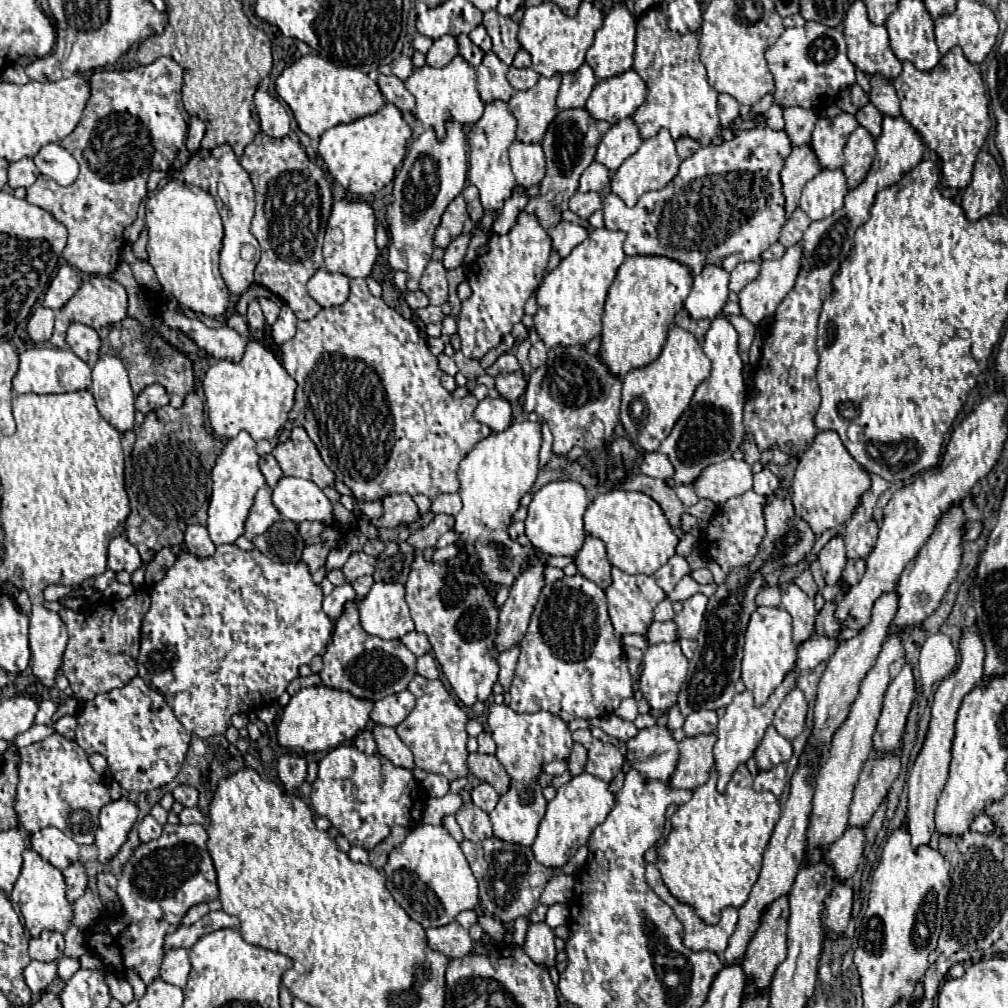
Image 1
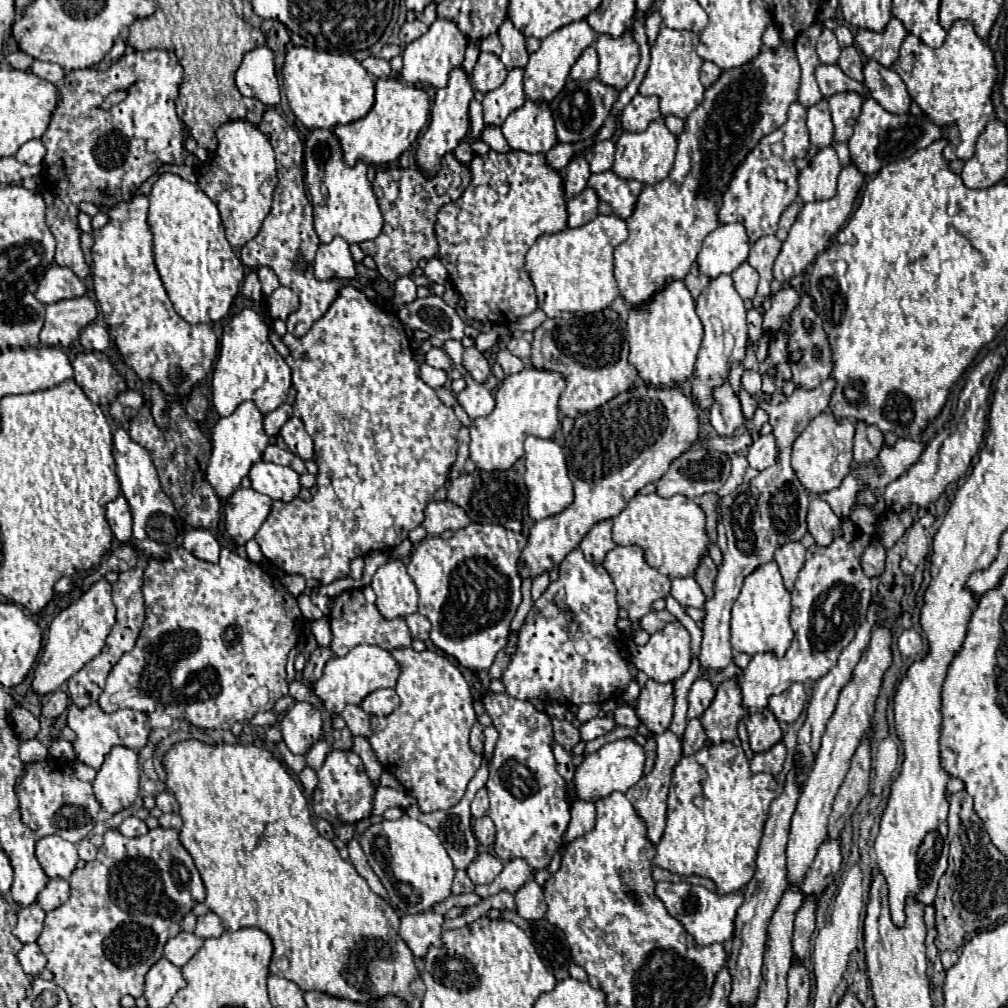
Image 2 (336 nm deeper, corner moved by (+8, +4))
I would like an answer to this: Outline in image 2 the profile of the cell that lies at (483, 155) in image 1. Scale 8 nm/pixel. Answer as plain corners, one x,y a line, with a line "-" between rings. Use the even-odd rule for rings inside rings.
512,69
502,83
502,87
484,95
484,123
492,127
500,127
510,113
520,109
526,101
524,87
522,87
522,69

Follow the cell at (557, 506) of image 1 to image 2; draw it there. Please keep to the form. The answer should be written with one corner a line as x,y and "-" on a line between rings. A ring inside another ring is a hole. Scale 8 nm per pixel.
528,437
524,443
524,449
526,449
524,481
528,489
528,517
534,521
540,521
562,513
574,501
572,481
568,479
566,459
562,449
552,439
538,439
538,437

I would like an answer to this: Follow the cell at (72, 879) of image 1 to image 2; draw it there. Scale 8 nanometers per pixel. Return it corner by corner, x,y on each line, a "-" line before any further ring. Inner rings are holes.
50,879
48,885
40,891
36,903
48,913
58,905
62,905
68,899
68,895
70,895
70,885
66,879

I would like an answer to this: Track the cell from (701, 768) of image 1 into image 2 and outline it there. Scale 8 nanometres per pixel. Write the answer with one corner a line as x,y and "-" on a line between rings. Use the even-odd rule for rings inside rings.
736,679
724,681
710,707
700,717
700,723
706,731
706,737
712,745
734,741
736,739
736,723
746,715
742,711
742,695

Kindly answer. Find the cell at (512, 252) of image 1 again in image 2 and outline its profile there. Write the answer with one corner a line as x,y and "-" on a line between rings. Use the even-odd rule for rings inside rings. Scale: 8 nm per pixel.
522,151
474,155
470,163
470,185
462,197
448,203
438,213
436,237
440,245
438,259
444,263
450,275
450,283
466,301
464,311
470,319
492,325
506,325
522,315
530,315
538,303
534,295
534,285
524,269
524,257
530,245
540,235
552,235
566,227
566,201
560,175
550,169
544,155
522,155

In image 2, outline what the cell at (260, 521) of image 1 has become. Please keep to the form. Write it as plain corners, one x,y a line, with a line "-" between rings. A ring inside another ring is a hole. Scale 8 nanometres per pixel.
240,487
224,505
224,517
226,517
226,531
228,535
238,543
244,545
250,541
260,525
266,521
270,513
272,499
254,491

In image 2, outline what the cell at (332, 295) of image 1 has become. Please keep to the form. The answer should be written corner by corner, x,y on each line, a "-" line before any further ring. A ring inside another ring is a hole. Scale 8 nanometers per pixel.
334,237
332,243
318,247
314,261
314,277
318,281
356,279
356,265
348,251
348,243
342,237

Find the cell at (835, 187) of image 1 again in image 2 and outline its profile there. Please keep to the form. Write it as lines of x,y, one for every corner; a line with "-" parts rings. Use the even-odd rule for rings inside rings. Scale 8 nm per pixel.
824,147
816,151
810,163
800,171
800,191
798,197
804,203
832,199
836,195
836,179
842,171
834,147

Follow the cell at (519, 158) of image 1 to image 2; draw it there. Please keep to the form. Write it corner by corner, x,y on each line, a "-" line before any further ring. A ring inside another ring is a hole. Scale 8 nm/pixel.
526,101
518,111
508,115
508,119
502,125
502,133
514,151
524,151
524,153
532,153
532,155
546,153
558,143
554,139
554,119
552,119
546,103
536,105
532,101

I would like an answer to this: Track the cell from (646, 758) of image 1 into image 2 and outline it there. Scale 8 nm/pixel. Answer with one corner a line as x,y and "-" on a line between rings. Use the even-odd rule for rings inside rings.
648,679
648,683
642,687
636,705
636,715
652,735
660,735
672,723
672,707
674,707
672,691
674,691
672,683
658,683
652,679

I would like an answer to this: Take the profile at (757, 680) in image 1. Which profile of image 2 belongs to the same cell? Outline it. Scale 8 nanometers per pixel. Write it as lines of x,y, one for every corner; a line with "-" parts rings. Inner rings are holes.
766,563
758,567
752,575
746,577
744,587
734,601
732,607
732,621
730,621
730,631
732,631
732,649
734,653
746,653
746,655
756,655
756,653
774,653
778,659
784,657
786,649
792,643
792,629
790,629
790,593
786,591
782,583
782,575
778,571
776,563

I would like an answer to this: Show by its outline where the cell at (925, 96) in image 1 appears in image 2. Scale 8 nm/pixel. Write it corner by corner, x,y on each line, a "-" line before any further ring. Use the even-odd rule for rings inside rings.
956,21
940,49
926,47
920,39
908,35
900,47
900,59
894,63
894,71
906,83
912,101
916,101
930,121
944,131
944,137
948,139
944,149
946,161
954,160
954,155
962,161
968,161
974,155
974,143
978,135
984,131
994,111
990,95
996,81
994,55
988,43
974,33
972,23
-
906,57
912,59
912,69
908,71
902,69
902,61

